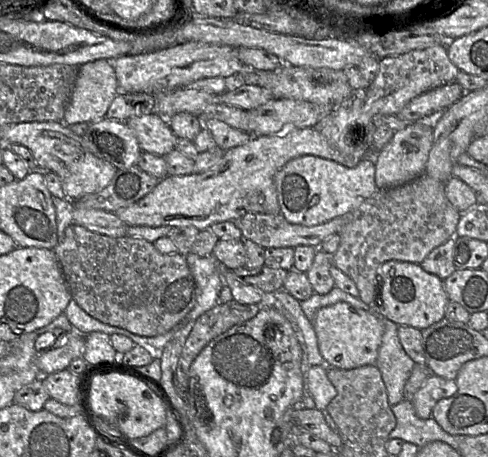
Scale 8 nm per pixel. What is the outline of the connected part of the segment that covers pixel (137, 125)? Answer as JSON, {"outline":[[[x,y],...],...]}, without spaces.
{"outline":[[[157,112],[131,117],[126,124],[135,135],[141,151],[165,156],[176,147],[177,137],[168,120]]]}

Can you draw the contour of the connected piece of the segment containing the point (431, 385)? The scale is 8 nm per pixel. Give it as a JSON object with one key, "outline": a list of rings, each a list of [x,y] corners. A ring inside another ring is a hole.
{"outline":[[[431,374],[416,392],[412,404],[418,417],[429,419],[435,404],[444,398],[449,398],[457,392],[455,380],[447,380],[435,374]]]}

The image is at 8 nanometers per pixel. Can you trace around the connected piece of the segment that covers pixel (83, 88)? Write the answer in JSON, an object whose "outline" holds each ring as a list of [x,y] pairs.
{"outline":[[[98,59],[81,65],[63,122],[72,125],[102,120],[118,93],[119,86],[112,61]]]}

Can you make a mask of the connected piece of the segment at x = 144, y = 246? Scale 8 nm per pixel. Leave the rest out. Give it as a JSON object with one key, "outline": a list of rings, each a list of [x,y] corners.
{"outline":[[[72,224],[58,238],[53,251],[72,298],[102,323],[154,337],[180,329],[196,304],[198,286],[185,256],[179,252],[162,254],[145,239],[110,237]]]}

